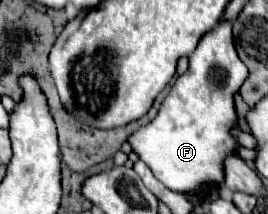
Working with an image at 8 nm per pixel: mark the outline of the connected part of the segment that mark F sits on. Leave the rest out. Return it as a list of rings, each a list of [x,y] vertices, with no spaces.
[[[220,20],[188,56],[188,70],[172,84],[158,116],[130,136],[132,150],[166,188],[194,192],[206,182],[222,182],[224,156],[236,152],[236,140],[230,136],[230,128],[236,122],[232,96],[240,90],[246,76],[248,68],[234,48],[232,22]]]

